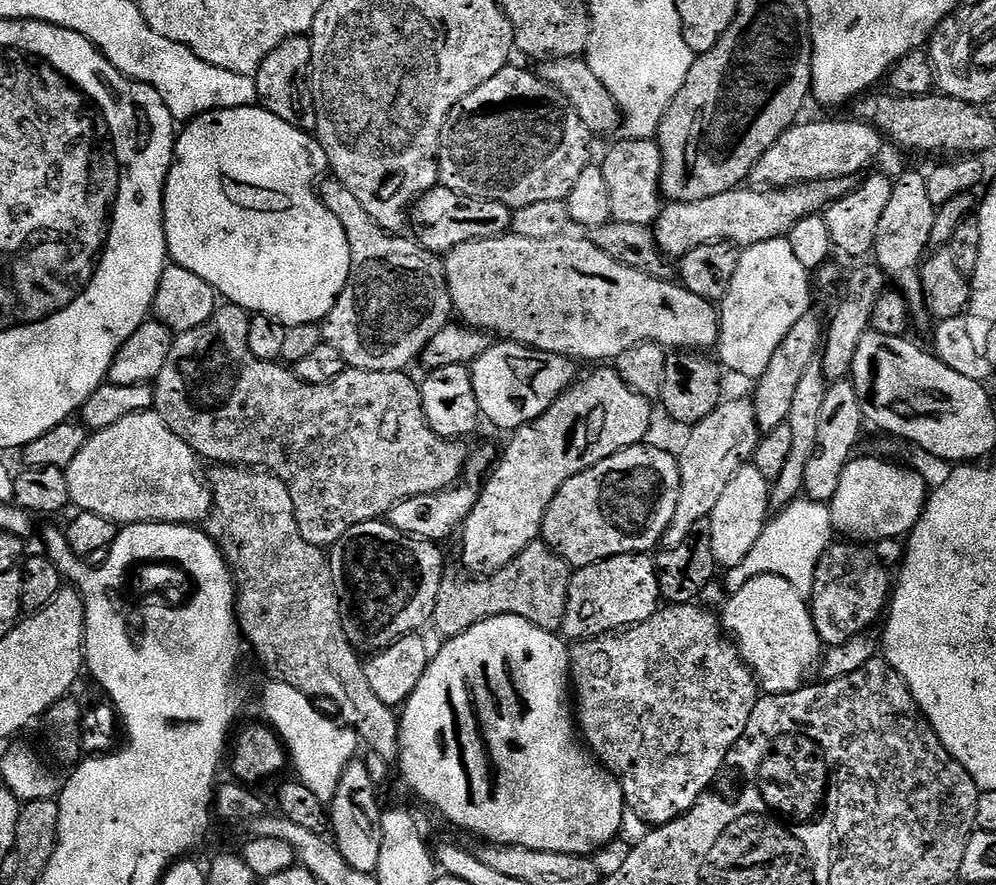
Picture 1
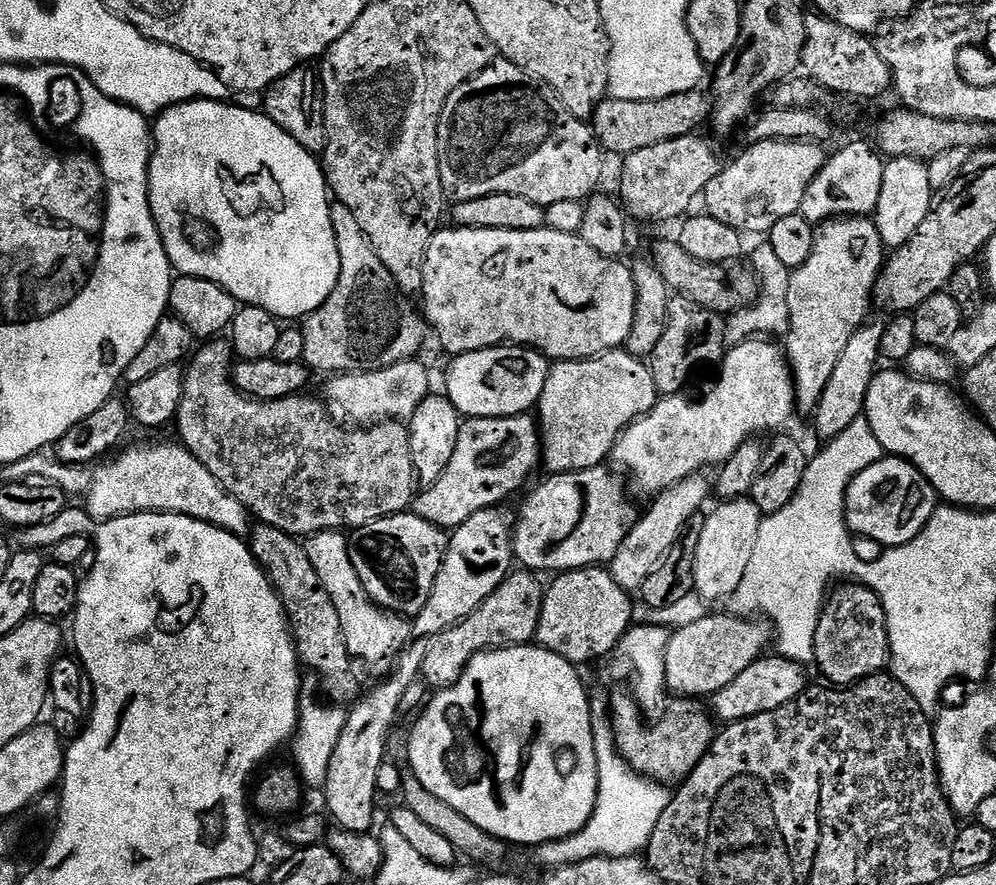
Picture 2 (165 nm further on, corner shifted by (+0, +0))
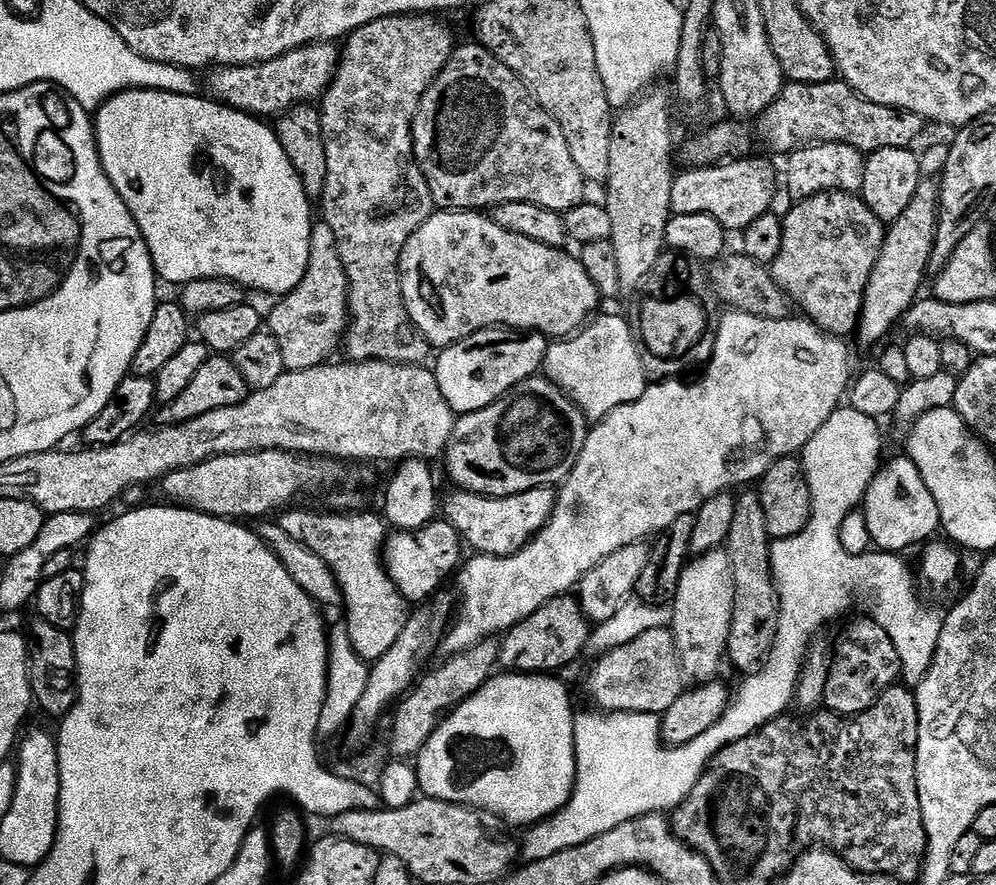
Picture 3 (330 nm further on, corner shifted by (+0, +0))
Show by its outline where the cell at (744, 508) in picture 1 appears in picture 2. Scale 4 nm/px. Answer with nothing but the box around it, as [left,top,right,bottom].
[694,498,762,602]

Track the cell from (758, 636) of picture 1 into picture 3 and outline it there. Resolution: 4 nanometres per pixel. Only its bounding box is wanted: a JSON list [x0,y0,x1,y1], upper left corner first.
[588,628,682,714]

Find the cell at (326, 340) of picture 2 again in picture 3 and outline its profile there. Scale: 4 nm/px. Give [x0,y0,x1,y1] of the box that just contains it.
[266,222,350,371]

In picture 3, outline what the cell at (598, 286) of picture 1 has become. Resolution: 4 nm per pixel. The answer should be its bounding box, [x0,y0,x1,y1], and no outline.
[400,210,602,350]

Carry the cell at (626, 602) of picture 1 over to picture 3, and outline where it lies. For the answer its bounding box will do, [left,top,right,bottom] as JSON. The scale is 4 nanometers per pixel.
[499,594,593,674]

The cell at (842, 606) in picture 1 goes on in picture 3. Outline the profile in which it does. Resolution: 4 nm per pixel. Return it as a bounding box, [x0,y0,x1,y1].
[823,618,901,717]

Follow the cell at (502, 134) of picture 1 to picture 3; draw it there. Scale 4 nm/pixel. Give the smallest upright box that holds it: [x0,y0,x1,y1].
[412,42,586,214]

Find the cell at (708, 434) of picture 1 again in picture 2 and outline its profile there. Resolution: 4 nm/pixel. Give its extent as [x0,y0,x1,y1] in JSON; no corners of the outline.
[610,474,710,594]

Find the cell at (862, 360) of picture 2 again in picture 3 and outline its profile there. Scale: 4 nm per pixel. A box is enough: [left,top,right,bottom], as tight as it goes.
[858,179,940,344]

